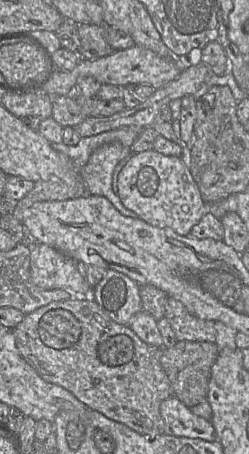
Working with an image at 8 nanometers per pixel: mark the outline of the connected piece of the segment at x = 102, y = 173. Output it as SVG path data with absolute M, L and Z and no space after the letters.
M110 143L96 149L88 162L80 169L86 193L105 197L123 216L138 218L133 211L122 204L112 189L113 173L117 164L121 160L127 160L125 159L125 146L121 144L109 145Z

